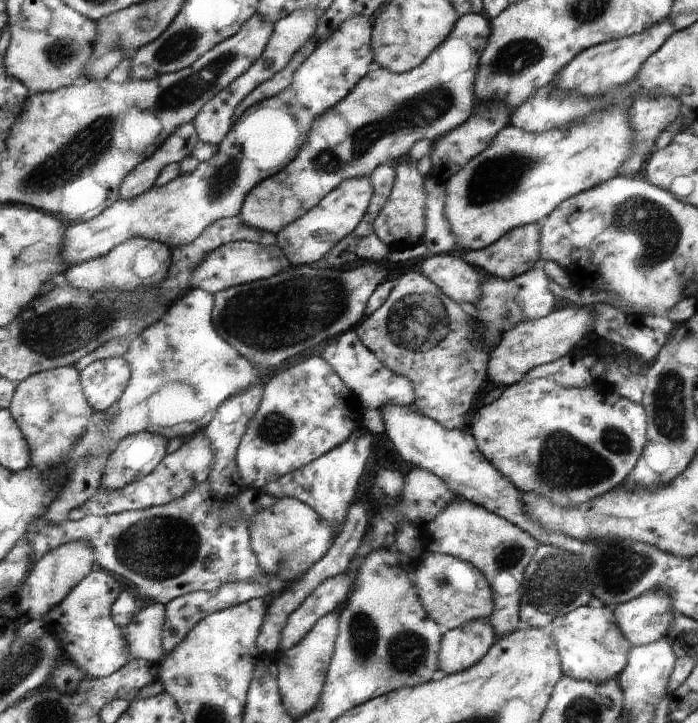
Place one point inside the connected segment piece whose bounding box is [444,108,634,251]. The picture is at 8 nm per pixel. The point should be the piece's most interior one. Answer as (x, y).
(521, 178)

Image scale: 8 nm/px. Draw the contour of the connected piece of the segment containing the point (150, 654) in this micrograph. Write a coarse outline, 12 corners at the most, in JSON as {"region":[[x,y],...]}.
{"region":[[165,605],[123,628],[130,659],[160,663]]}

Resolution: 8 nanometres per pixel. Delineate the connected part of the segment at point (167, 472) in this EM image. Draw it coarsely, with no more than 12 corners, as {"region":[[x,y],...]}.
{"region":[[204,431],[144,478],[98,489],[69,519],[141,511],[208,480],[214,450]]}

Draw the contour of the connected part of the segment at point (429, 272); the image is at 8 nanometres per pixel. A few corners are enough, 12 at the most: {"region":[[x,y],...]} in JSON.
{"region":[[454,254],[425,256],[422,275],[448,298],[476,304],[482,274]]}

